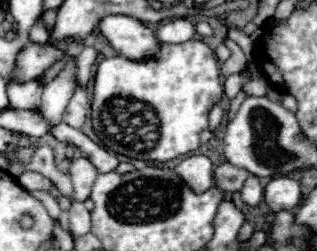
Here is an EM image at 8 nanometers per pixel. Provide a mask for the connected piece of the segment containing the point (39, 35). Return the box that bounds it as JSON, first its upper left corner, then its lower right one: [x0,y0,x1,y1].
[30,20,48,46]

